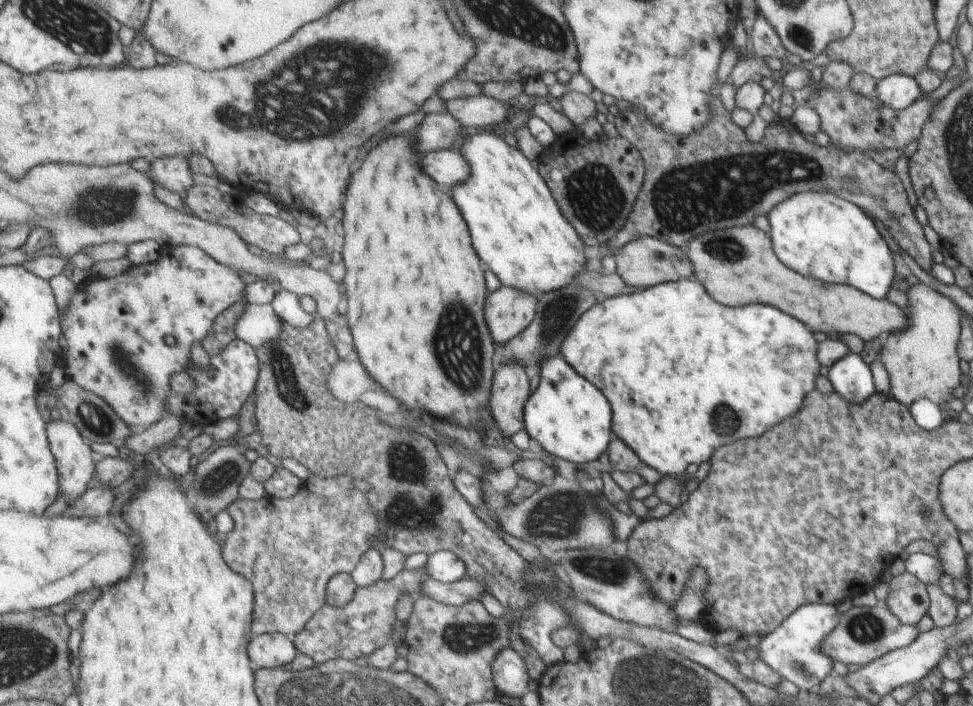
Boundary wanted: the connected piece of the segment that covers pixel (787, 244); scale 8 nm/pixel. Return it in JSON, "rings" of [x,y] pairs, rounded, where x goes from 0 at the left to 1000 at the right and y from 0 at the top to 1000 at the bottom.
{"rings":[[[850,269],[810,278],[787,306],[799,365],[823,391],[847,401],[873,404],[906,424],[918,397],[918,365],[897,314],[882,292]]]}

